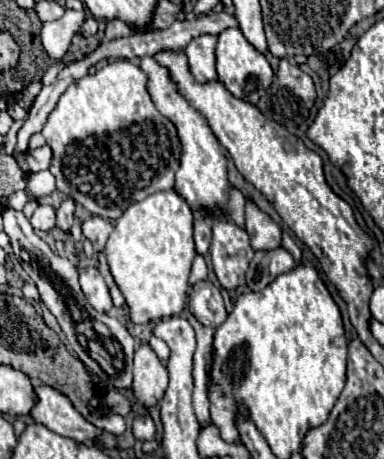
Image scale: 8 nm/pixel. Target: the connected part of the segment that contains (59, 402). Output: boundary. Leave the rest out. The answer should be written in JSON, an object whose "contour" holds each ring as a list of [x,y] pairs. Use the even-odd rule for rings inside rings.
{"contour":[[[34,385],[34,407],[30,411],[30,417],[36,423],[46,425],[50,431],[70,437],[74,441],[94,441],[96,435],[100,435],[100,429],[94,427],[90,421],[86,421],[70,403],[70,399],[48,385]]]}

